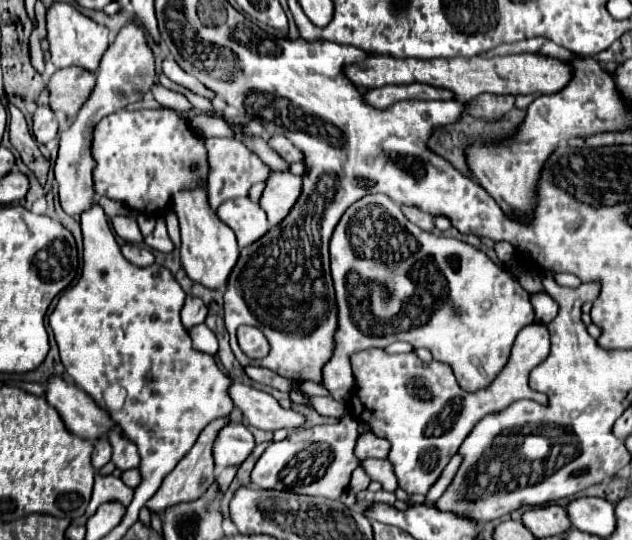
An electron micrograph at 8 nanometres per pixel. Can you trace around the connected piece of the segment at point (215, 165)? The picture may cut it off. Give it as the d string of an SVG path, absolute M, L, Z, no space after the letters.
M208 137L204 139L206 151L208 151L208 163L210 163L210 175L208 175L208 195L212 209L218 209L220 203L234 199L234 197L246 197L248 189L258 183L266 181L270 167L262 163L252 151L244 147L244 143L236 143L232 139L220 139L220 137Z

